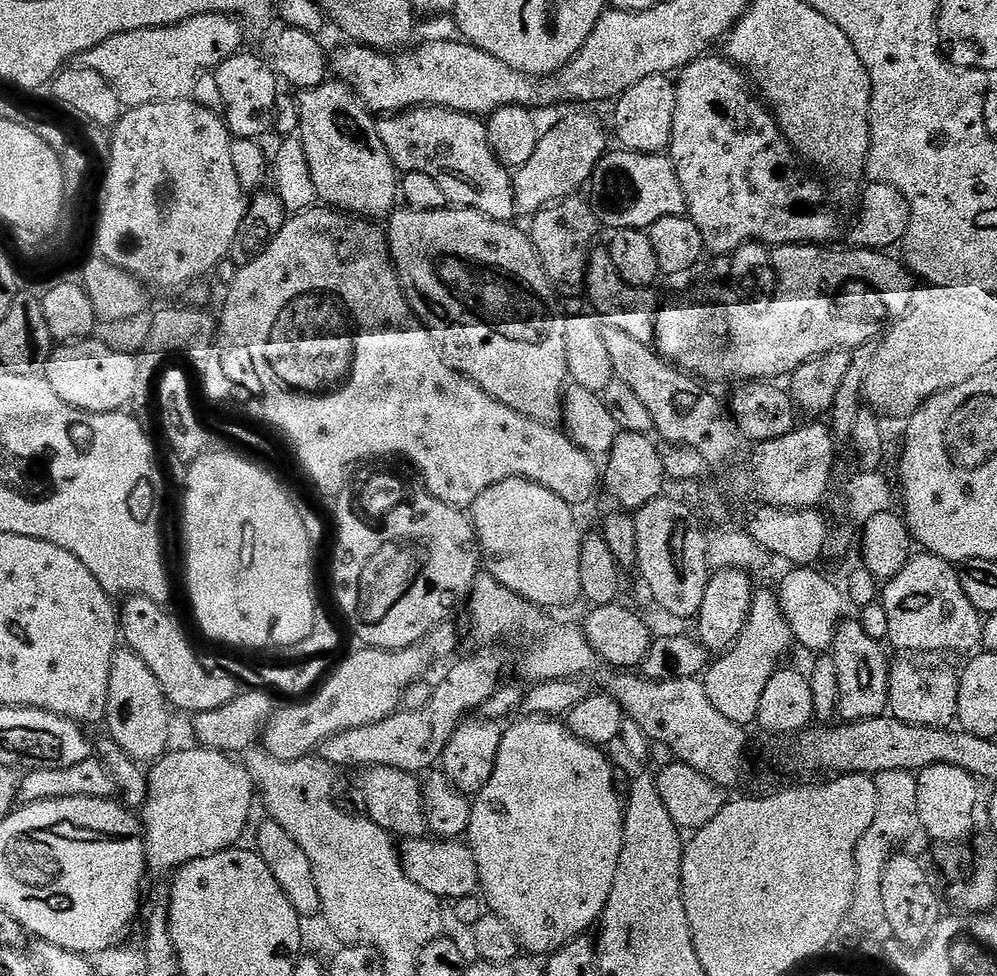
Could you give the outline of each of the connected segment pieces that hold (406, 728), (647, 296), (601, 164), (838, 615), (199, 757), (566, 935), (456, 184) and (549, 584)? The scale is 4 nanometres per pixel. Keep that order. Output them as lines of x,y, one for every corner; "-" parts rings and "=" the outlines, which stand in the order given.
484,646
481,652
460,660
444,676
444,681
437,688
431,689
428,701
423,708
409,708
397,710
392,715
382,718
382,722
374,722
370,726
358,726
358,730
346,730
342,734
334,734
332,738
320,745
318,755
321,760
327,760
333,768
343,770
363,770
374,766
390,766
394,770
406,770
413,774
424,774
435,769
444,759
446,742
460,725
460,721
469,714
475,713
490,698
490,694
497,692
504,676
504,656
500,652
491,652
491,647
=
593,247
592,257
588,260
586,282
587,303
590,302
596,307
593,308
595,315
603,318
607,327
622,330
622,334
630,334
643,344
652,344
655,341
656,316
660,313
662,301
655,296
652,288
635,288
626,283
618,270
614,270
614,258
610,258
607,247
=
612,150
596,164
590,181
590,203
596,219
608,230
639,228
647,230
658,218
682,216
688,211
686,194
678,182
671,159
664,154
=
796,566
792,573
778,587
780,609
784,612
795,643
809,648
812,654
827,653
836,637
836,627
845,619
846,596
832,580
827,580
822,573
812,566
=
203,746
195,747
196,748
180,748
177,752
175,752
175,750
169,751
147,769
148,797
144,800
144,807
142,809
142,827
144,830
145,842
144,853
148,856
146,868
149,873
168,872
167,874
172,874
179,870
183,864
188,864
192,860
206,858
207,856
212,856
216,852
225,852
228,848
237,847
237,845
243,841
240,839
243,838
244,831
248,828
248,819
252,816
252,796
254,800
254,789
247,768
244,767
239,759
233,758
227,752
219,752
213,748
206,748
=
523,718
517,719
517,724
509,723
504,728
502,746
498,746
498,762
494,762
494,774
490,774
490,782
481,792
475,793
472,800
472,817
466,833
466,843
474,854
474,862
478,866
480,875
479,891
490,907
491,915
502,918
510,926
510,930
520,941
520,947
525,953
557,952
564,944
578,936
585,935
588,927
595,925
604,915
604,908
608,905
610,890
614,886
614,874
618,870
618,858
622,854
624,841
624,810
622,796
616,793
616,780
612,777
612,764
603,756
601,749
594,744
582,742
571,730
567,723
556,718
=
421,106
377,119
376,129
394,167
401,173
417,172
434,178
434,182
442,186
449,205
473,208
491,220
517,219
513,173
494,154
488,141
488,125
483,119
449,108
=
507,480
506,482
498,482
494,486
490,486
490,490
482,493
477,500
472,503
470,509
470,519
472,525
476,528
476,538
480,541
480,554
482,557
483,567
486,569
487,575
495,578
502,586
506,586
514,594
518,594
529,604
540,608
564,608
567,604
572,604
575,600
581,599
580,594
580,575
578,574
578,562
580,561
580,542
582,539
582,531
576,525
576,516
573,505
568,504
558,494
554,494
550,490
546,490
546,486
538,486
529,480

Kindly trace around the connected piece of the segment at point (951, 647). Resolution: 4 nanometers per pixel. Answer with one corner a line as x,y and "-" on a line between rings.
916,554
902,566
894,579
887,581
882,588
882,603
890,617
890,630
887,643
893,644
900,652
968,652
972,654
981,647
981,613
966,598
962,582
958,582
953,561
943,560
931,554

